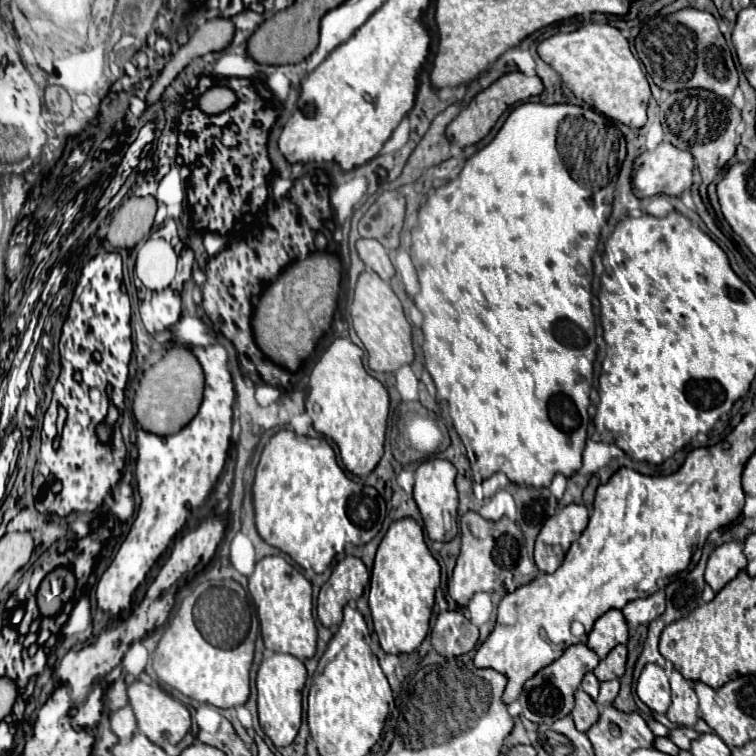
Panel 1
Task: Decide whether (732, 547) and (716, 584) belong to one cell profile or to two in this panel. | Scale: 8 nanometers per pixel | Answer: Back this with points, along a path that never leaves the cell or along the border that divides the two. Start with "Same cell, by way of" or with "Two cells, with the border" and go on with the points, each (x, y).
Same cell, by way of (718, 583)

